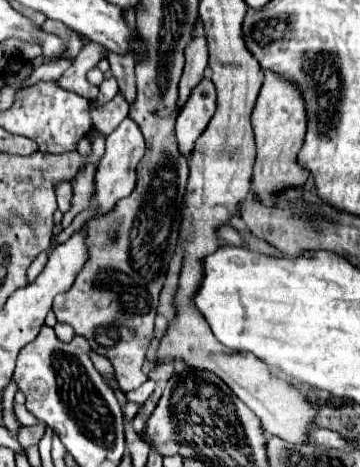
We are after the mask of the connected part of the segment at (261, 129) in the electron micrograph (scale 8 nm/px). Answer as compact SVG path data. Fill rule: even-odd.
M265 72L265 82L251 114L251 126L257 148L251 176L251 190L257 198L261 198L261 202L273 206L275 194L287 190L289 186L303 186L309 178L309 174L297 166L297 154L303 146L307 128L305 104L297 86L293 86L291 82L273 72Z

